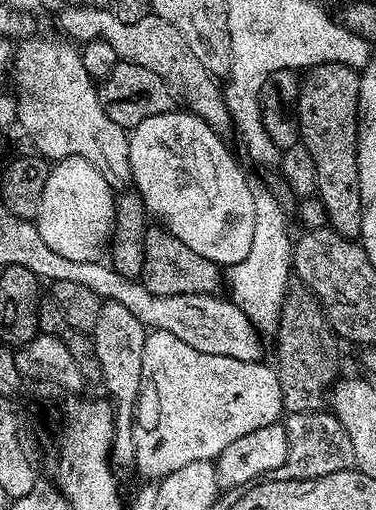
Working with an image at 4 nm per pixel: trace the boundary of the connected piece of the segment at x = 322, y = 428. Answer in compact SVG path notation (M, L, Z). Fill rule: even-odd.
M331 411L292 412L282 425L288 438L288 455L283 465L269 472L269 481L315 480L328 474L351 471L355 467L350 435Z

